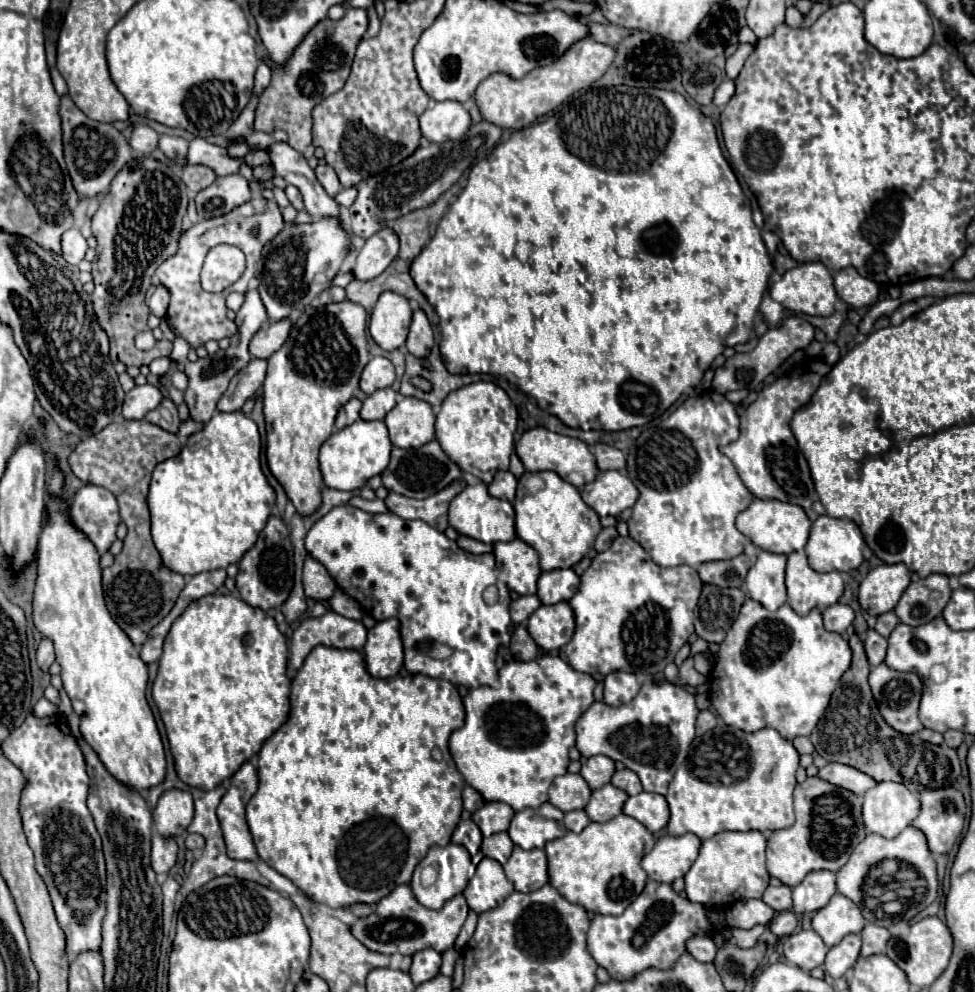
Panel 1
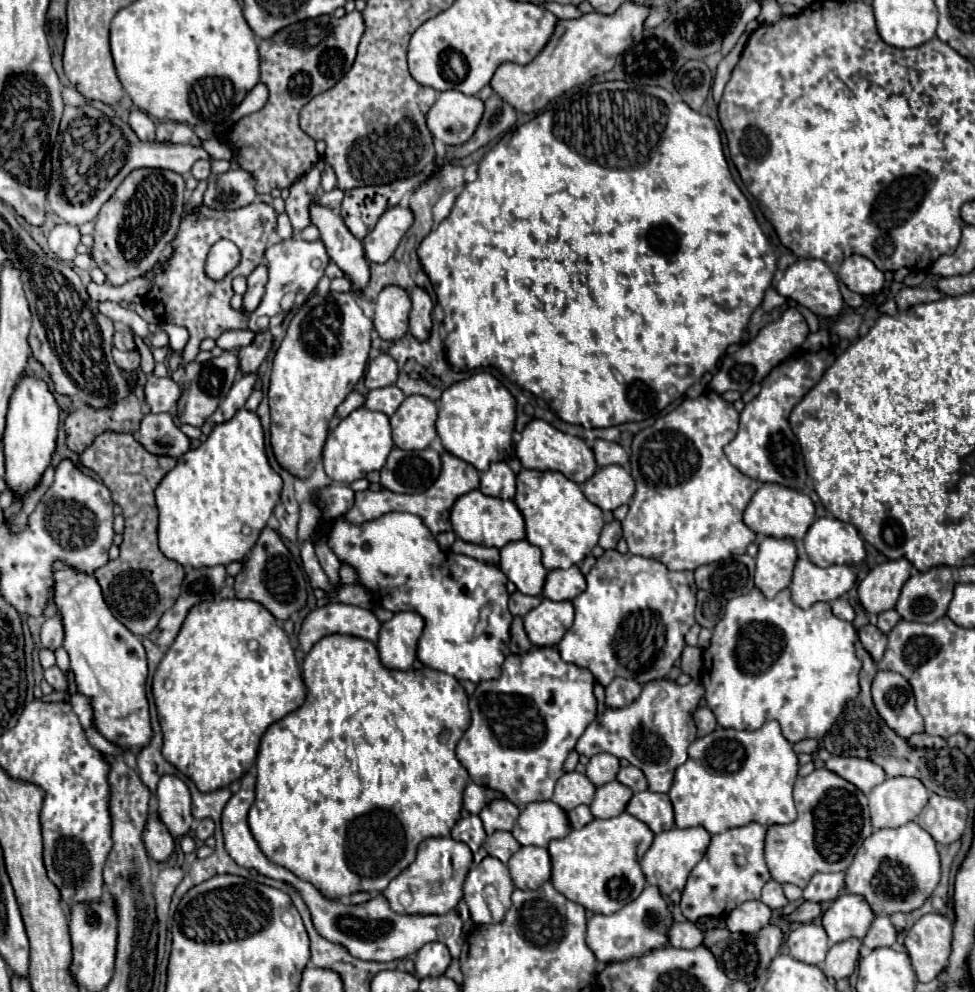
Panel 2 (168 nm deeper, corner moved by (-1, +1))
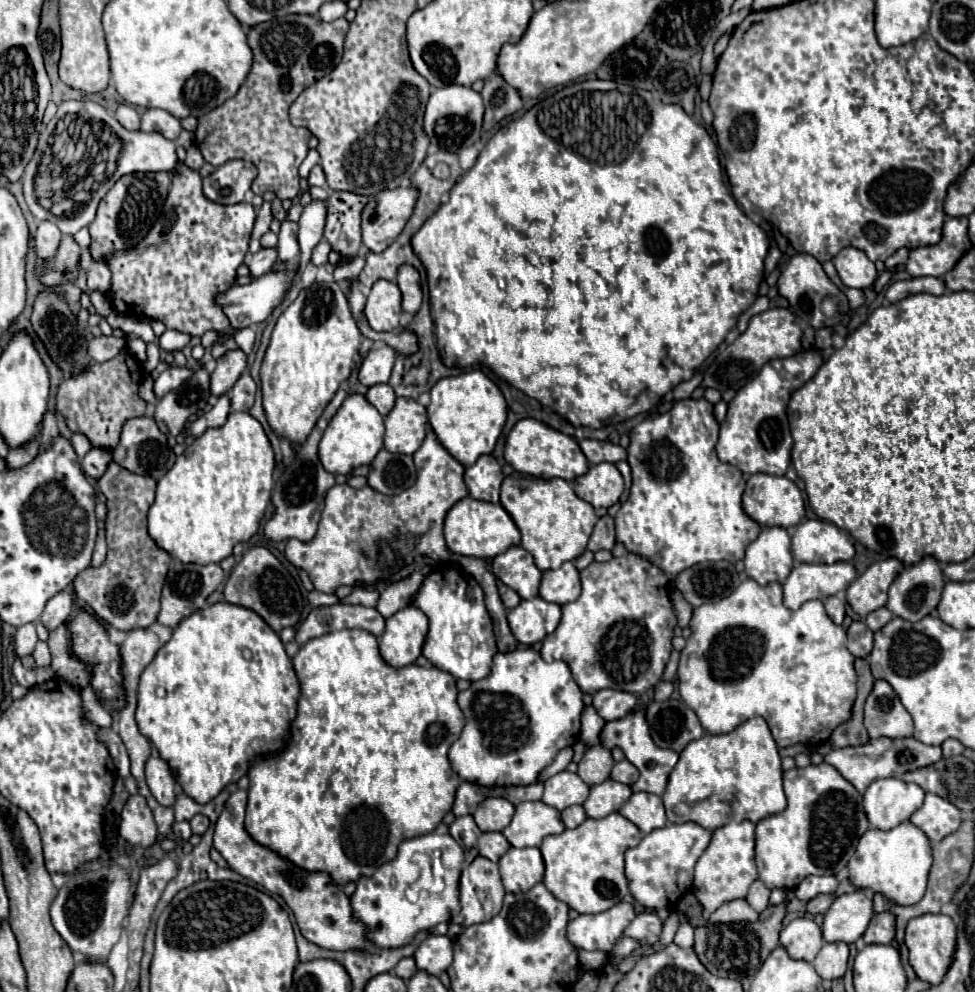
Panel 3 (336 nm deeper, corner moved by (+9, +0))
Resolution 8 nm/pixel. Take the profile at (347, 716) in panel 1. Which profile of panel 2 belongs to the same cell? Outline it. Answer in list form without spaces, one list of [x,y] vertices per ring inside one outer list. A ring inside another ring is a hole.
[[[350,635],[322,637],[302,663],[302,679],[308,689],[304,705],[296,713],[290,713],[282,721],[270,725],[260,741],[260,751],[256,761],[256,767],[258,767],[256,799],[248,813],[250,831],[254,839],[258,841],[258,847],[270,861],[286,867],[298,879],[312,883],[328,899],[342,899],[358,891],[380,893],[388,887],[392,879],[396,879],[414,861],[416,849],[424,839],[448,837],[454,823],[460,819],[462,793],[468,783],[468,771],[456,759],[454,747],[470,725],[470,709],[468,709],[466,691],[460,685],[460,681],[454,679],[452,675],[446,675],[442,671],[434,671],[428,667],[406,669],[406,671],[386,669],[380,663],[378,651],[370,641],[350,637]]]

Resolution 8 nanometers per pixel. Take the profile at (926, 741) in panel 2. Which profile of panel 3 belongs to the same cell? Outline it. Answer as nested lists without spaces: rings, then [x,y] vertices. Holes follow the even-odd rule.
[[[886,736],[870,738],[866,744],[832,750],[828,756],[824,756],[824,760],[828,764],[838,768],[838,772],[854,788],[858,788],[858,792],[864,792],[868,788],[868,784],[872,784],[876,778],[888,778],[888,776],[898,776],[898,774],[904,774],[904,772],[912,772],[912,770],[936,764],[940,758],[942,758],[940,746],[922,744],[920,740],[916,740],[912,736],[910,738],[886,738]]]

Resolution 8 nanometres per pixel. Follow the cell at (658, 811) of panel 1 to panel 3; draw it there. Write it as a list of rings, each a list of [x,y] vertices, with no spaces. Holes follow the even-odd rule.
[[[636,792],[630,800],[620,808],[620,814],[634,822],[642,834],[650,834],[656,828],[666,826],[666,814],[662,798],[648,792]]]

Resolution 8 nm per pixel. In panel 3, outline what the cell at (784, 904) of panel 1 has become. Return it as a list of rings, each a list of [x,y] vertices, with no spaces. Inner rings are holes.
[[[760,880],[752,882],[746,900],[748,900],[748,904],[750,904],[756,912],[766,910],[766,906],[768,906],[768,898],[770,898],[770,890],[768,890]]]

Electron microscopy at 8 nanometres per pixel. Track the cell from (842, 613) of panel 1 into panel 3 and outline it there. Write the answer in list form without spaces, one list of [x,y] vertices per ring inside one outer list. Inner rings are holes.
[[[830,596],[824,606],[826,606],[826,612],[828,612],[828,616],[832,618],[832,622],[834,622],[834,624],[842,624],[842,620],[844,620],[844,616],[846,616],[846,606],[844,606],[842,598]]]

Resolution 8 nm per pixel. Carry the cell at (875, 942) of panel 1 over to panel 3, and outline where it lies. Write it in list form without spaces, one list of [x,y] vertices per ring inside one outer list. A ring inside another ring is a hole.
[[[880,912],[870,920],[864,934],[866,944],[890,944],[896,936],[896,916],[892,912]]]

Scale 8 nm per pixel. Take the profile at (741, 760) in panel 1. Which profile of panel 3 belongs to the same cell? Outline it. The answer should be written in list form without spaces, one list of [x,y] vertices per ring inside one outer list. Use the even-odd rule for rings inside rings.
[[[752,718],[730,734],[704,734],[692,740],[680,752],[680,760],[670,774],[662,800],[670,822],[682,824],[702,820],[700,824],[706,828],[708,818],[716,816],[718,810],[726,814],[726,820],[734,822],[758,822],[782,812],[786,808],[786,796],[782,790],[780,754],[766,720]],[[720,796],[724,800],[720,800]]]

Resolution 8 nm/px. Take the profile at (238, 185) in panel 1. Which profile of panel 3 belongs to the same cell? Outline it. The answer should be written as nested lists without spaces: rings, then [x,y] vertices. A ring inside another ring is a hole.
[[[228,160],[204,178],[204,194],[218,204],[238,204],[246,198],[256,168],[244,160]]]

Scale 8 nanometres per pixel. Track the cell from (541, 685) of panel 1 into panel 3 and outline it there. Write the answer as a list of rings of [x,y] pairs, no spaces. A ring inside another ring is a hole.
[[[516,648],[506,654],[498,652],[494,656],[492,672],[458,694],[458,706],[464,712],[466,726],[460,738],[450,746],[448,760],[462,780],[480,786],[532,784],[540,770],[546,768],[562,748],[578,742],[580,716],[584,710],[582,690],[574,682],[568,664],[562,660],[546,662],[534,648]]]

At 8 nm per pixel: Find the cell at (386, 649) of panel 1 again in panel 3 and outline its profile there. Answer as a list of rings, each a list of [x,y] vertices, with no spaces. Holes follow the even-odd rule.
[[[406,606],[386,620],[386,630],[378,640],[380,654],[394,668],[414,664],[422,654],[426,634],[428,616],[416,606]]]

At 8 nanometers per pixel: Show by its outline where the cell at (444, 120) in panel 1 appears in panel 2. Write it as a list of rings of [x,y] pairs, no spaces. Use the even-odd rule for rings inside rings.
[[[444,91],[426,115],[430,133],[444,145],[460,145],[468,141],[482,119],[484,103],[460,91]]]

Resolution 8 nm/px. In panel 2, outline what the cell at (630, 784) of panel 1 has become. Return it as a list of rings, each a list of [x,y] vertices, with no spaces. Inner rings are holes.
[[[632,765],[620,769],[616,781],[620,781],[626,787],[630,787],[634,793],[640,793],[640,791],[646,791],[648,789],[648,783],[646,783],[644,773],[638,767],[632,767]]]

